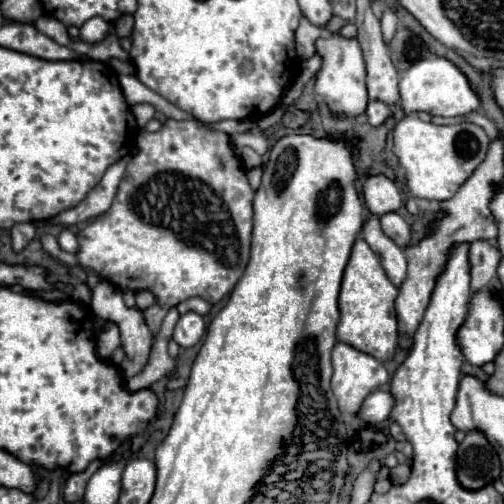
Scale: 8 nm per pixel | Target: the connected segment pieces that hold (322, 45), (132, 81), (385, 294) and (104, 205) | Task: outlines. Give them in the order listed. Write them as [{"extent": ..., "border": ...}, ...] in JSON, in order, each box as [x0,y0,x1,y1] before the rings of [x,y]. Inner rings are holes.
[{"extent":[315,34,367,118],"border":[[[333,34],[331,38],[317,40],[317,52],[323,56],[321,70],[317,72],[315,92],[323,98],[323,102],[329,106],[331,114],[345,116],[345,118],[357,118],[365,114],[367,110],[367,84],[365,84],[365,60],[363,52],[359,48],[359,42],[347,40],[339,34]]]},{"extent":[119,74,191,120],"border":[[[129,74],[129,76],[119,76],[119,82],[121,82],[123,94],[125,94],[129,106],[135,106],[135,104],[139,104],[139,102],[145,102],[145,104],[151,104],[157,112],[163,112],[167,118],[177,118],[177,120],[191,118],[191,116],[187,116],[187,112],[175,108],[175,106],[173,106],[171,102],[167,102],[163,96],[159,96],[157,92],[153,92],[153,90],[149,90],[145,84],[141,84],[133,74]]]},{"extent":[337,238,397,362],"border":[[[357,238],[341,280],[341,292],[339,292],[341,318],[337,326],[337,340],[365,354],[375,356],[381,362],[391,360],[397,350],[395,298],[397,298],[397,288],[385,276],[379,258],[373,254],[373,250],[363,238]]]},{"extent":[51,156,129,226],"border":[[[129,156],[117,160],[115,164],[111,164],[101,182],[73,208],[67,208],[63,210],[55,220],[51,220],[53,224],[63,224],[63,226],[73,226],[73,224],[79,224],[79,222],[85,222],[85,220],[91,220],[103,212],[109,210],[115,194],[117,194],[117,186],[123,178],[123,172],[125,172],[125,166],[127,166],[127,160]]]}]

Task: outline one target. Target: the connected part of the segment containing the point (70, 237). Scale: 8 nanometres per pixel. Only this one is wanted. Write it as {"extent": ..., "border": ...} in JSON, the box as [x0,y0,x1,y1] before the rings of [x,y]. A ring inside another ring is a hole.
{"extent":[59,228,77,252],"border":[[[63,228],[61,236],[59,236],[59,246],[65,250],[65,252],[75,252],[77,246],[77,240],[75,240],[75,234],[69,230],[69,228]]]}

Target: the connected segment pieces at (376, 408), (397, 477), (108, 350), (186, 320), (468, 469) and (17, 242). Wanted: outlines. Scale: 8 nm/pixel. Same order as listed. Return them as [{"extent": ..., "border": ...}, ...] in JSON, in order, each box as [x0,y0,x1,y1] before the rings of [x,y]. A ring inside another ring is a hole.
[{"extent":[359,390,395,424],"border":[[[375,390],[371,392],[371,396],[367,396],[367,400],[363,402],[363,408],[359,412],[359,416],[371,424],[383,422],[385,418],[389,418],[391,410],[395,406],[395,398],[391,392],[385,390]]]},{"extent":[389,464,411,484],"border":[[[399,464],[399,466],[395,466],[395,468],[389,470],[389,478],[391,478],[391,482],[395,482],[395,484],[403,484],[403,482],[409,478],[409,474],[411,474],[411,470],[409,470],[409,466],[405,466],[405,464]]]},{"extent":[97,324,121,362],"border":[[[113,324],[109,330],[102,331],[97,336],[97,356],[105,362],[111,360],[111,354],[115,348],[121,346],[121,338],[117,324]]]},{"extent":[173,312,205,348],"border":[[[187,312],[179,318],[173,332],[173,340],[183,348],[191,348],[201,340],[203,332],[205,332],[203,318],[197,312]]]},{"extent":[457,430,499,490],"border":[[[471,430],[457,450],[457,478],[465,488],[479,490],[499,478],[499,456],[483,432]]]},{"extent":[11,222,37,254],"border":[[[21,222],[21,224],[15,224],[13,228],[11,228],[11,238],[13,238],[13,252],[17,254],[17,252],[21,252],[25,246],[27,246],[27,242],[35,236],[35,232],[37,232],[37,228],[33,226],[33,224],[29,224],[29,222]]]}]

